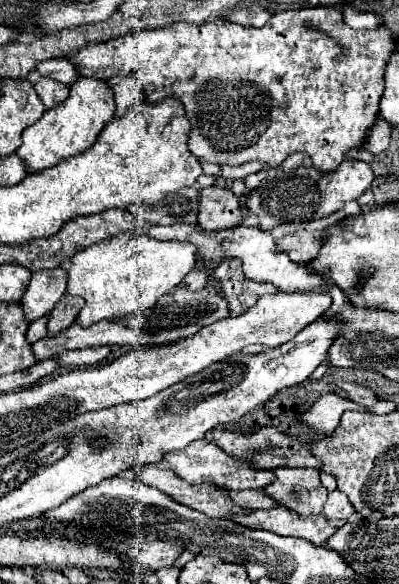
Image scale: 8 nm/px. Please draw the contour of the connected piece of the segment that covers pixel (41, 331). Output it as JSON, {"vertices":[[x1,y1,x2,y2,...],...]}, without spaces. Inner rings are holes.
{"vertices":[[47,316,39,318,37,322,33,322,29,326,29,330,27,330,27,342,29,344,33,344,33,342,37,342,37,340,41,340,41,338,47,336,47,326,45,324,47,324]]}

